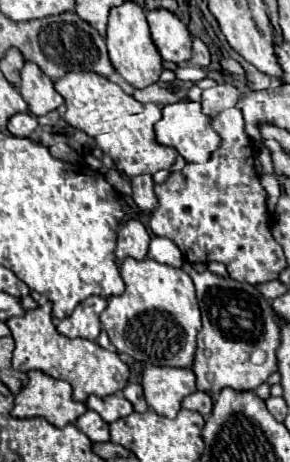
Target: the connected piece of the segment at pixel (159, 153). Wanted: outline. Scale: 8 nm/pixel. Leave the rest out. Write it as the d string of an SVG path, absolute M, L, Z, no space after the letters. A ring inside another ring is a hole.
M70 71L68 75L60 77L54 87L66 101L64 119L72 127L82 129L86 135L94 137L98 147L114 159L118 171L122 171L126 177L136 177L144 173L154 175L160 169L172 167L174 159L178 157L178 151L156 143L154 135L154 123L162 117L160 105L138 103L118 85L92 71Z

